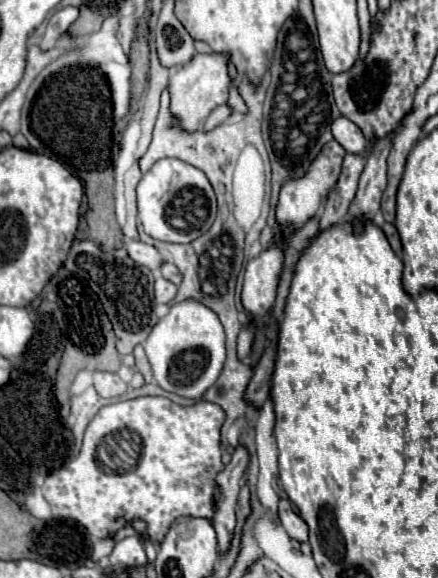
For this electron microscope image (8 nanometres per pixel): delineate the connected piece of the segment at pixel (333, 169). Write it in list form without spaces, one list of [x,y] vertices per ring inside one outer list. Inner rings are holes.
[[[331,141],[323,147],[323,151],[319,153],[319,157],[311,163],[309,171],[305,177],[301,179],[291,179],[281,187],[281,195],[279,195],[279,205],[277,205],[277,221],[283,225],[303,225],[311,215],[321,213],[325,197],[329,195],[329,191],[333,189],[339,173],[341,173],[341,163],[345,157],[345,149],[337,143]]]

